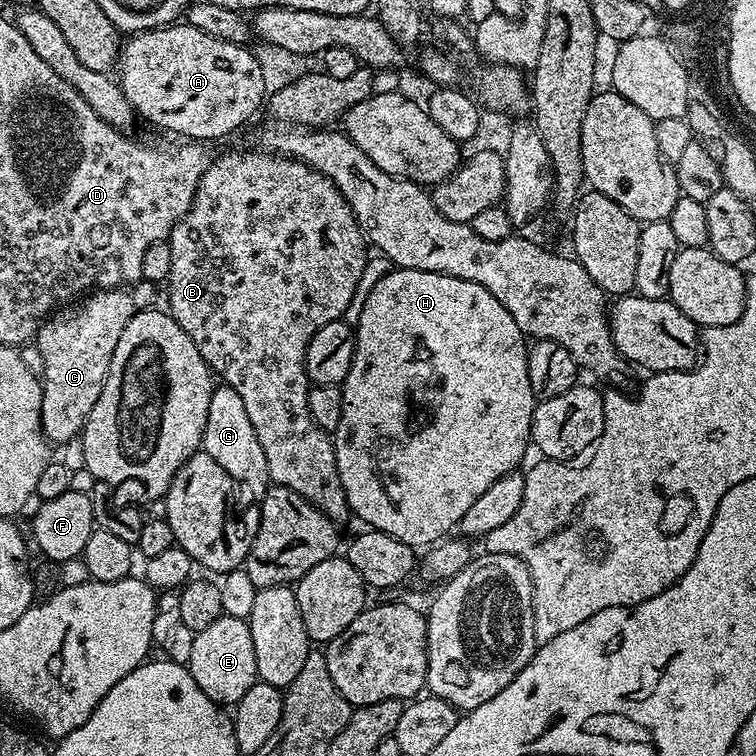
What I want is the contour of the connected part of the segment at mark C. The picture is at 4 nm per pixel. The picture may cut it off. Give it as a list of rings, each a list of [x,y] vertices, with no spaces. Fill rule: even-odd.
[[[145,279],[131,286],[96,290],[71,306],[61,307],[41,324],[34,345],[44,363],[42,426],[53,445],[63,446],[83,433],[90,410],[94,410],[98,394],[102,394],[110,358],[114,346],[118,346],[118,338],[122,338],[122,330],[126,330],[126,322],[130,322],[136,312],[153,307],[156,292],[157,285]]]

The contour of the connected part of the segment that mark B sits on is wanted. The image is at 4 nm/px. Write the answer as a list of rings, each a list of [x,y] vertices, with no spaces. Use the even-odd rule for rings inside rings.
[[[259,150],[260,152],[224,152],[220,157],[213,159],[209,163],[207,170],[202,174],[198,190],[192,199],[192,205],[187,214],[182,217],[175,226],[172,227],[172,233],[168,235],[167,242],[170,246],[170,274],[166,281],[166,289],[168,288],[168,305],[167,311],[178,322],[178,326],[182,326],[182,330],[186,330],[186,334],[190,334],[190,338],[194,342],[194,346],[198,346],[198,354],[202,354],[202,358],[208,363],[209,368],[217,377],[220,376],[227,387],[238,390],[238,395],[242,397],[242,403],[246,406],[246,414],[250,414],[250,422],[254,422],[254,434],[258,434],[258,442],[262,442],[262,454],[266,454],[266,462],[268,463],[268,478],[273,485],[289,488],[298,493],[302,498],[306,498],[318,510],[330,517],[331,520],[337,522],[343,521],[343,516],[349,515],[348,503],[346,502],[346,494],[342,490],[342,478],[338,478],[338,466],[336,465],[336,451],[332,445],[332,436],[329,433],[323,432],[314,422],[314,418],[310,418],[310,406],[308,405],[308,389],[310,381],[308,379],[308,371],[304,363],[306,362],[306,350],[310,346],[310,338],[314,338],[314,334],[318,334],[318,330],[322,330],[322,326],[326,326],[326,322],[334,322],[341,319],[346,310],[346,306],[350,306],[350,298],[354,298],[355,287],[358,286],[358,280],[362,276],[363,267],[366,266],[367,260],[370,257],[369,249],[366,247],[364,233],[360,231],[358,222],[354,218],[352,208],[346,202],[346,198],[342,198],[342,194],[334,186],[334,182],[330,182],[330,178],[326,178],[326,174],[322,174],[318,170],[314,170],[303,160],[292,160],[288,156],[281,156],[275,152],[267,150]]]

